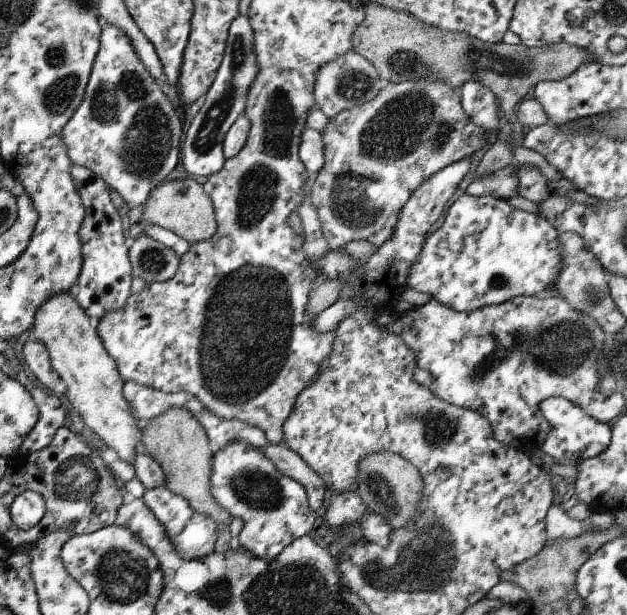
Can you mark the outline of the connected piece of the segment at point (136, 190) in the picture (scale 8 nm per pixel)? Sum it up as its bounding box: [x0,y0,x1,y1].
[62,24,182,207]

